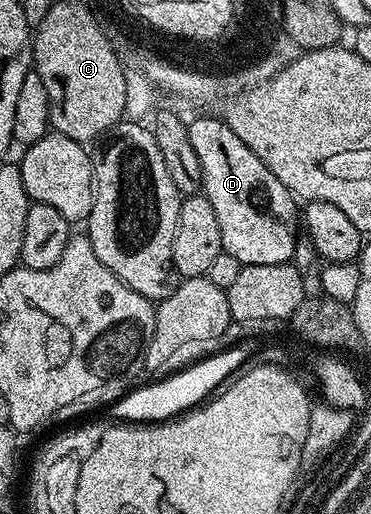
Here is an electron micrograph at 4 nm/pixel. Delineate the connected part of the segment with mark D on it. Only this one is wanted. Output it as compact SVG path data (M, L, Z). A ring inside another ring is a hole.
M201 116L198 120L188 121L191 134L191 146L195 146L195 154L199 154L201 167L201 183L203 195L211 202L215 210L215 218L219 218L219 234L221 247L231 258L239 258L244 266L247 264L288 264L294 259L293 251L299 233L299 204L293 193L259 162L256 154L226 126L224 119L212 120L209 116Z

